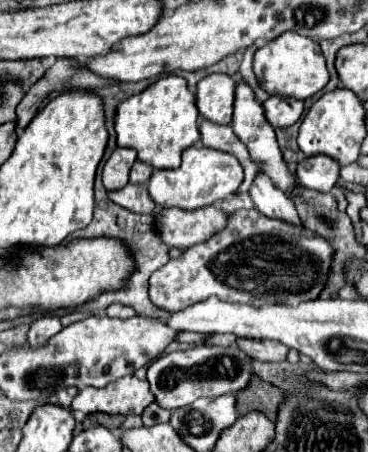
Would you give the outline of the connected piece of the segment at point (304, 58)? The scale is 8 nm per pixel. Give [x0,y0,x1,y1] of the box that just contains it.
[253,31,329,99]

